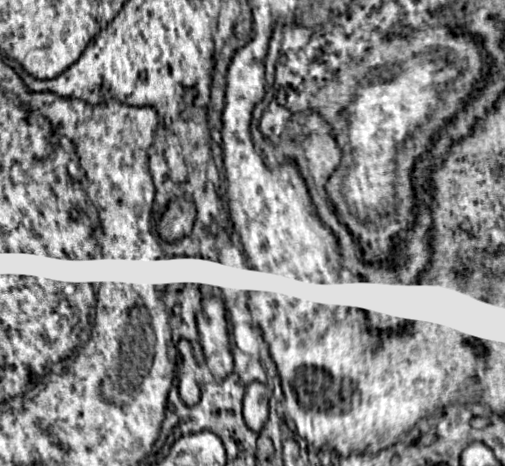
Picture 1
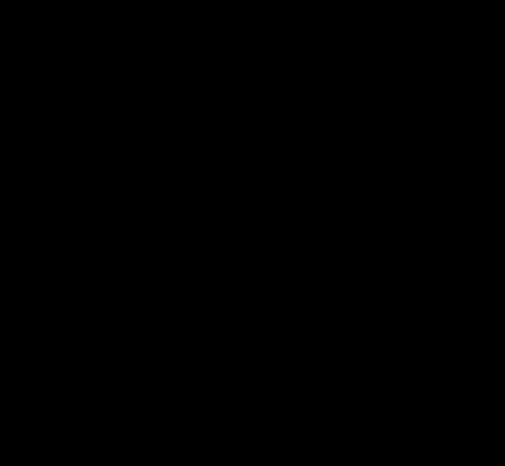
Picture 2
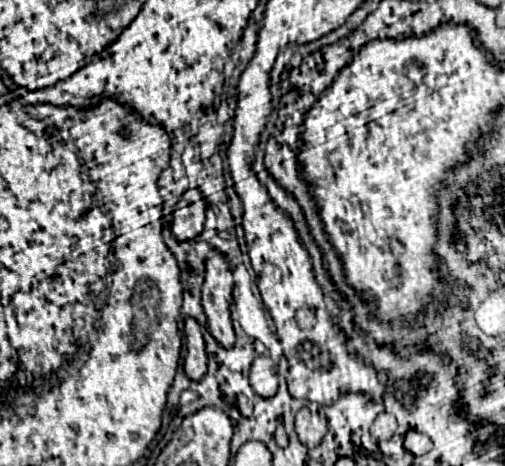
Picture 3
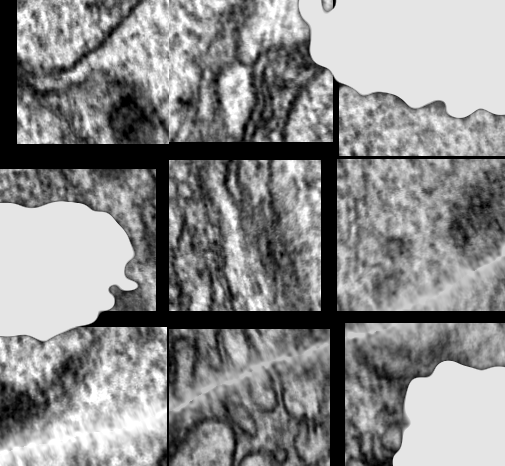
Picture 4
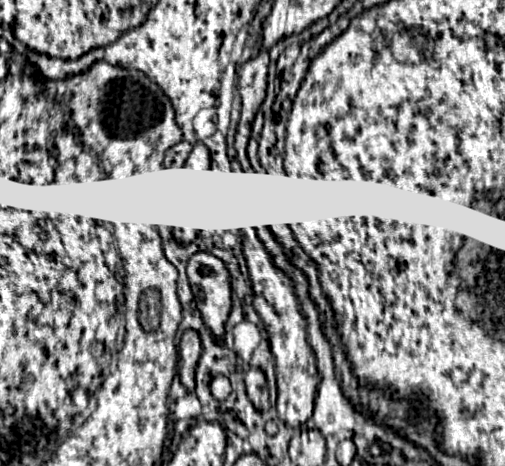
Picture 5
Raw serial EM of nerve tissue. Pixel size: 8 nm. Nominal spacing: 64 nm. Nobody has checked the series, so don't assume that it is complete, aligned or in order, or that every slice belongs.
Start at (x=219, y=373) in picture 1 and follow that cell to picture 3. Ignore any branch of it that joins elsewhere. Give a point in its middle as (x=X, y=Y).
(x=217, y=293)

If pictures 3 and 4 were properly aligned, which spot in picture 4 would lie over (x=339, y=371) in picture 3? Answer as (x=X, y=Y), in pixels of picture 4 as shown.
(x=349, y=382)

